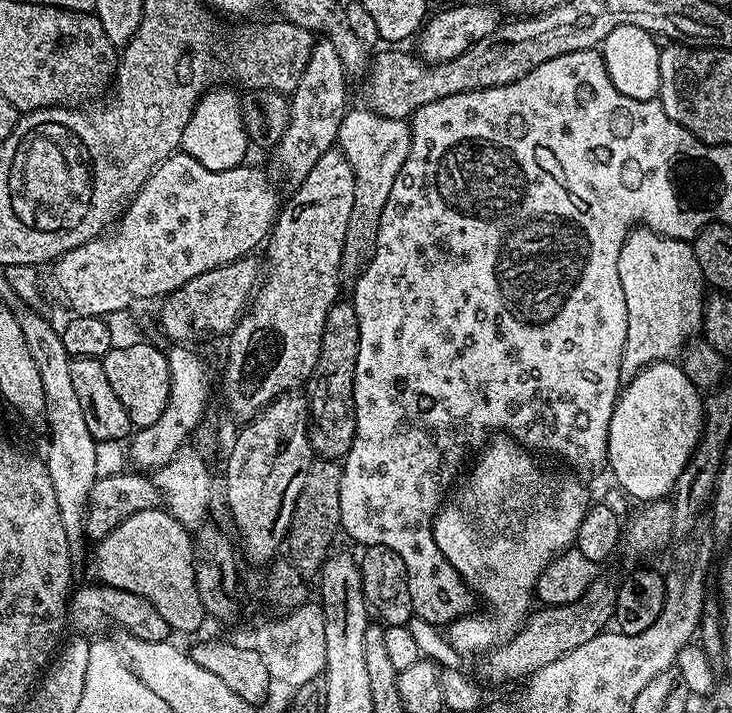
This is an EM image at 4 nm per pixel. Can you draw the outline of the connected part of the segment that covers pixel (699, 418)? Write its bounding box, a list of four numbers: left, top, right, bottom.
[608,361,704,502]

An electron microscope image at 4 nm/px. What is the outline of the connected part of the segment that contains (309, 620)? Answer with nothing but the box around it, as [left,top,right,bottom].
[254,602,326,690]

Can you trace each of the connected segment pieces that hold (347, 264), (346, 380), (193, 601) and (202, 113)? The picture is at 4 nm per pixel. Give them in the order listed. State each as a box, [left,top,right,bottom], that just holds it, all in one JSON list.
[[338,106,412,282],[308,298,360,461],[95,507,206,632],[180,86,250,170]]

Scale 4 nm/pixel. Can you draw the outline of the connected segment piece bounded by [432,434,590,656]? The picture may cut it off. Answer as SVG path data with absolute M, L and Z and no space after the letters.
M507 434L493 435L479 456L480 461L473 466L468 481L445 499L432 521L433 544L438 546L446 562L458 570L473 593L488 603L485 612L473 611L447 625L449 646L464 656L472 656L475 652L483 654L497 648L523 626L534 608L538 578L552 560L575 545L578 526L582 526L582 518L590 507L588 492L579 475L568 470L552 473L544 468L543 459L537 458Z

